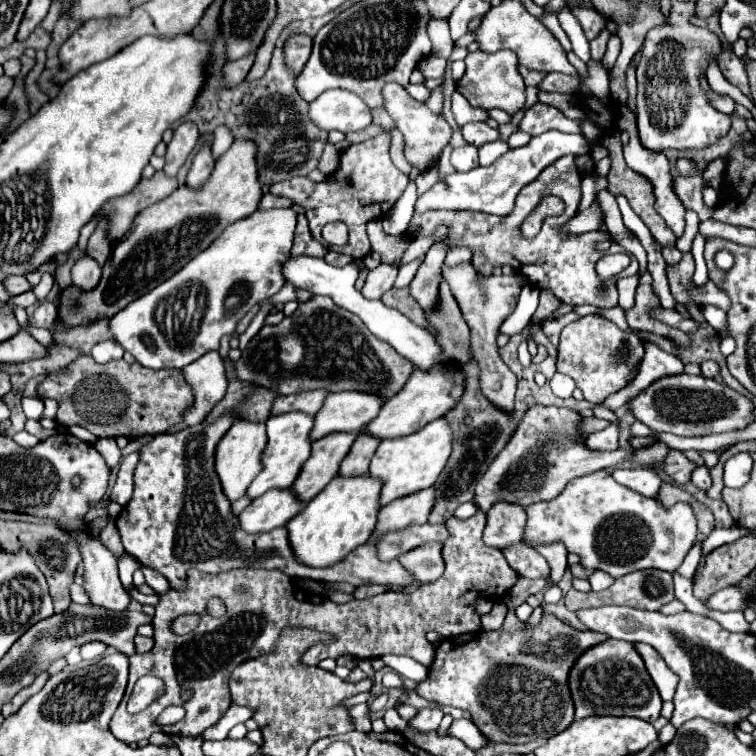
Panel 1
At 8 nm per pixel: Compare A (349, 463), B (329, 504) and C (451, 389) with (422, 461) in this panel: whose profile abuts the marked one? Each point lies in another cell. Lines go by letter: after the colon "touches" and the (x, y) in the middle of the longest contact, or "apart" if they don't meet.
A: touches (371, 457)
B: touches (380, 487)
C: touches (412, 433)

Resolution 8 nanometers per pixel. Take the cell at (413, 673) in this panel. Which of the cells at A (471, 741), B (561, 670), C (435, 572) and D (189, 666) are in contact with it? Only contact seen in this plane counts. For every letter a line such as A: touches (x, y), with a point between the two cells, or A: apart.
A: apart
B: touches (425, 679)
C: apart
D: touches (409, 657)

